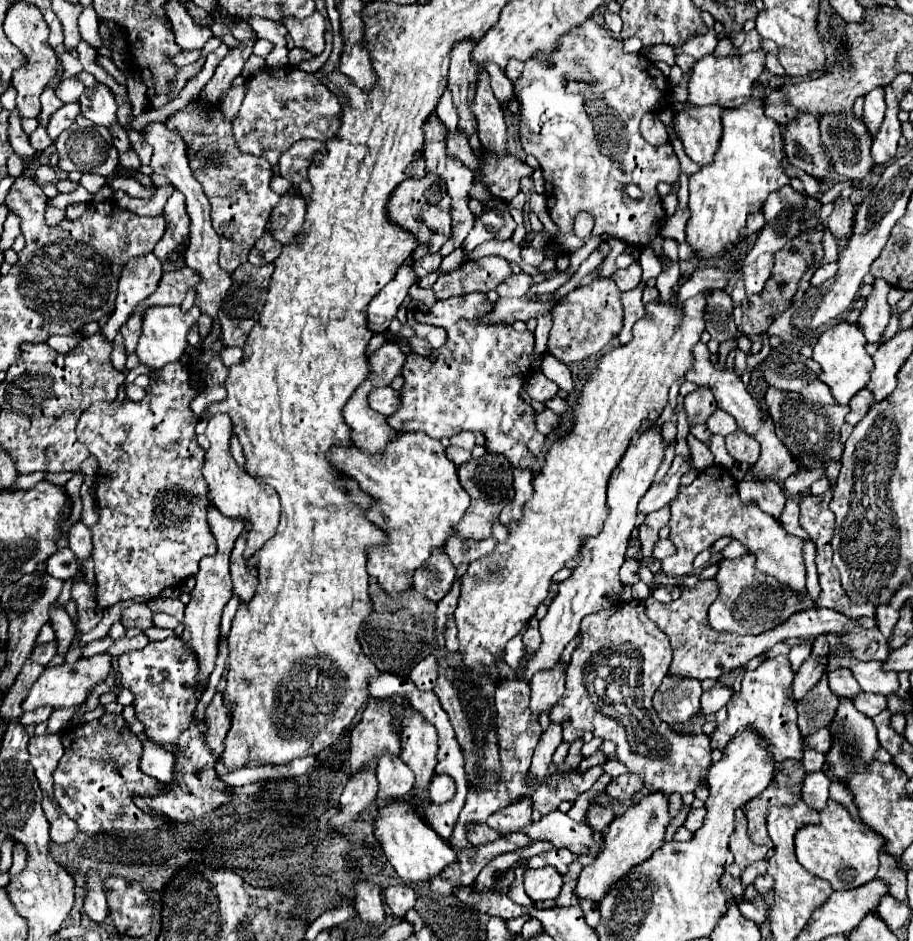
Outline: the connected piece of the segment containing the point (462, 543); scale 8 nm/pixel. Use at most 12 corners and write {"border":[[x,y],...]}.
{"border":[[454,535],[446,553],[454,567],[488,555],[498,541],[494,537],[472,541]]}

